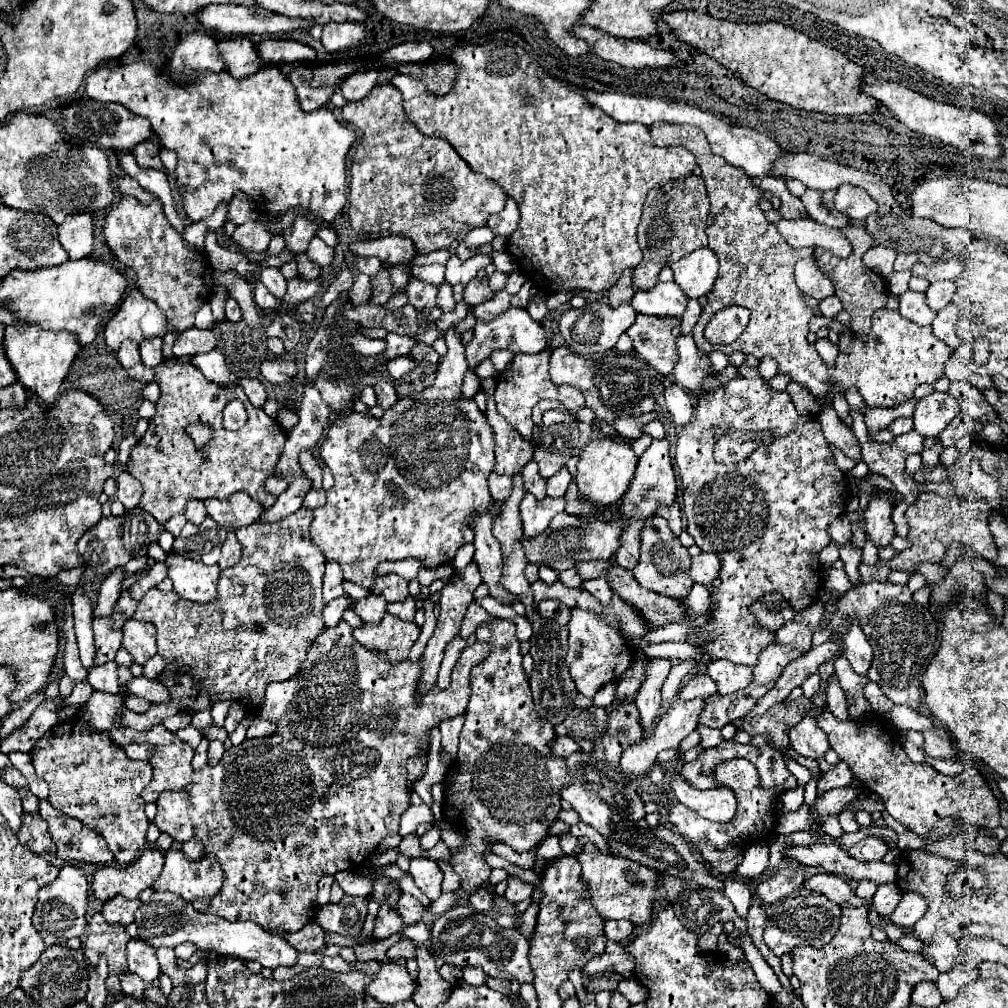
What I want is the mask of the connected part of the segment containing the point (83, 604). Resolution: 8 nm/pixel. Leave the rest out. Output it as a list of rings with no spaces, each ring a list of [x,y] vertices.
[[[78,590],[72,596],[72,602],[74,602],[74,606],[72,606],[74,608],[74,632],[76,632],[76,640],[78,640],[78,648],[80,648],[80,660],[82,660],[84,668],[88,670],[94,660],[92,604],[82,590]]]

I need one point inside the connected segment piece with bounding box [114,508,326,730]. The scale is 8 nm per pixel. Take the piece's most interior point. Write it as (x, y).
(269, 609)

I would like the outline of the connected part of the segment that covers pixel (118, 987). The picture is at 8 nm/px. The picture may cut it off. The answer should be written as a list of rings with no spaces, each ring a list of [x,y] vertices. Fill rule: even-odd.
[[[94,914],[94,918],[88,924],[86,936],[84,936],[84,956],[90,966],[98,966],[100,956],[108,960],[108,978],[106,988],[112,996],[124,998],[122,994],[122,976],[128,972],[126,964],[126,944],[132,940],[132,936],[126,932],[120,924],[108,924],[102,914]]]

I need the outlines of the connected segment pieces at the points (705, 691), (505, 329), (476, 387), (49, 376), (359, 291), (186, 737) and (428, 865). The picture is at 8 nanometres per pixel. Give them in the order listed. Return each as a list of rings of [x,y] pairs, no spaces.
[[[696,674],[690,678],[682,688],[680,688],[680,698],[682,700],[694,700],[694,698],[708,698],[716,694],[716,682],[708,678],[706,674]]]
[[[508,308],[492,322],[476,322],[474,338],[466,346],[466,358],[468,358],[468,366],[474,368],[494,350],[512,350],[514,354],[518,354],[518,352],[542,352],[544,348],[546,348],[544,328],[538,322],[534,322],[524,308]]]
[[[468,370],[468,374],[464,376],[464,396],[474,396],[476,392],[480,392],[480,380],[478,380],[478,376],[472,372],[472,370]]]
[[[18,320],[6,328],[4,348],[24,388],[36,392],[36,396],[42,398],[46,404],[52,404],[58,398],[60,384],[68,374],[72,360],[80,352],[80,342],[76,334],[52,332],[52,330],[44,330],[38,324],[26,324]]]
[[[366,274],[357,275],[348,292],[349,302],[354,306],[370,304],[372,303],[371,295],[370,277]]]
[[[192,724],[190,726],[186,726],[186,728],[180,728],[178,732],[176,732],[176,736],[180,738],[180,740],[184,740],[188,746],[192,746],[192,748],[196,748],[198,744],[200,744],[200,740],[202,740],[202,734],[200,734],[200,730],[198,728],[194,728]]]
[[[412,858],[410,860],[410,874],[416,882],[416,886],[428,896],[430,902],[434,902],[442,890],[440,890],[440,884],[442,884],[442,872],[438,868],[438,864],[430,858]]]

